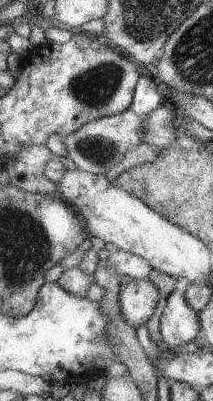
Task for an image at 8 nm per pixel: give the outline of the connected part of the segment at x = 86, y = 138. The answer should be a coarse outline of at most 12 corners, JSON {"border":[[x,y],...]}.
{"border":[[129,109],[64,137],[80,170],[105,175],[143,141]]}

